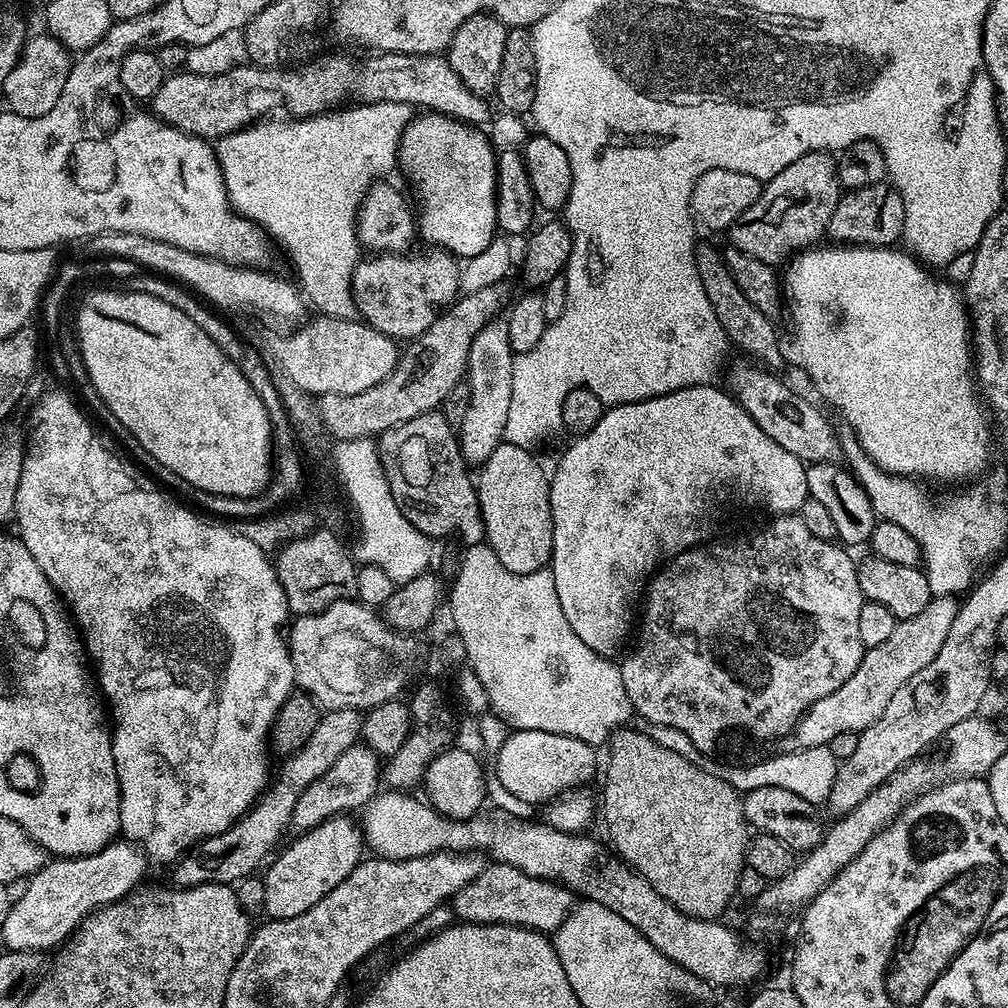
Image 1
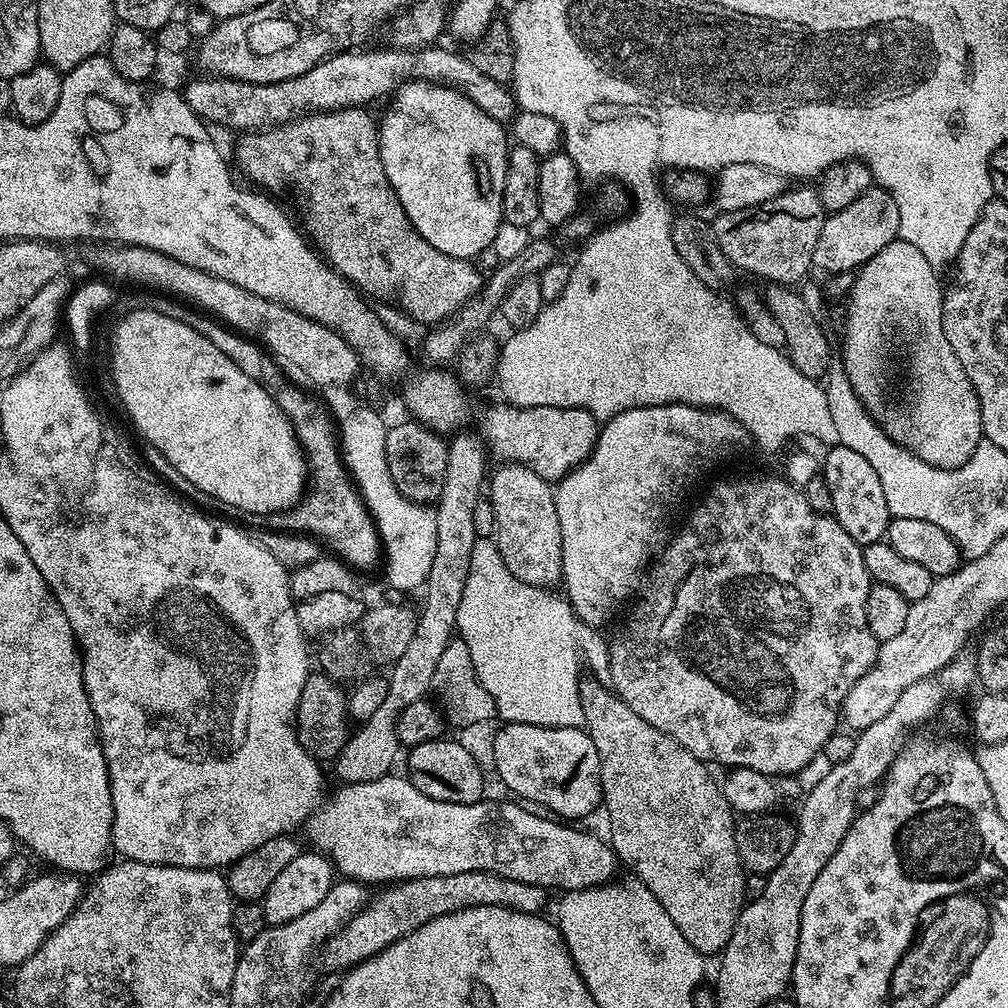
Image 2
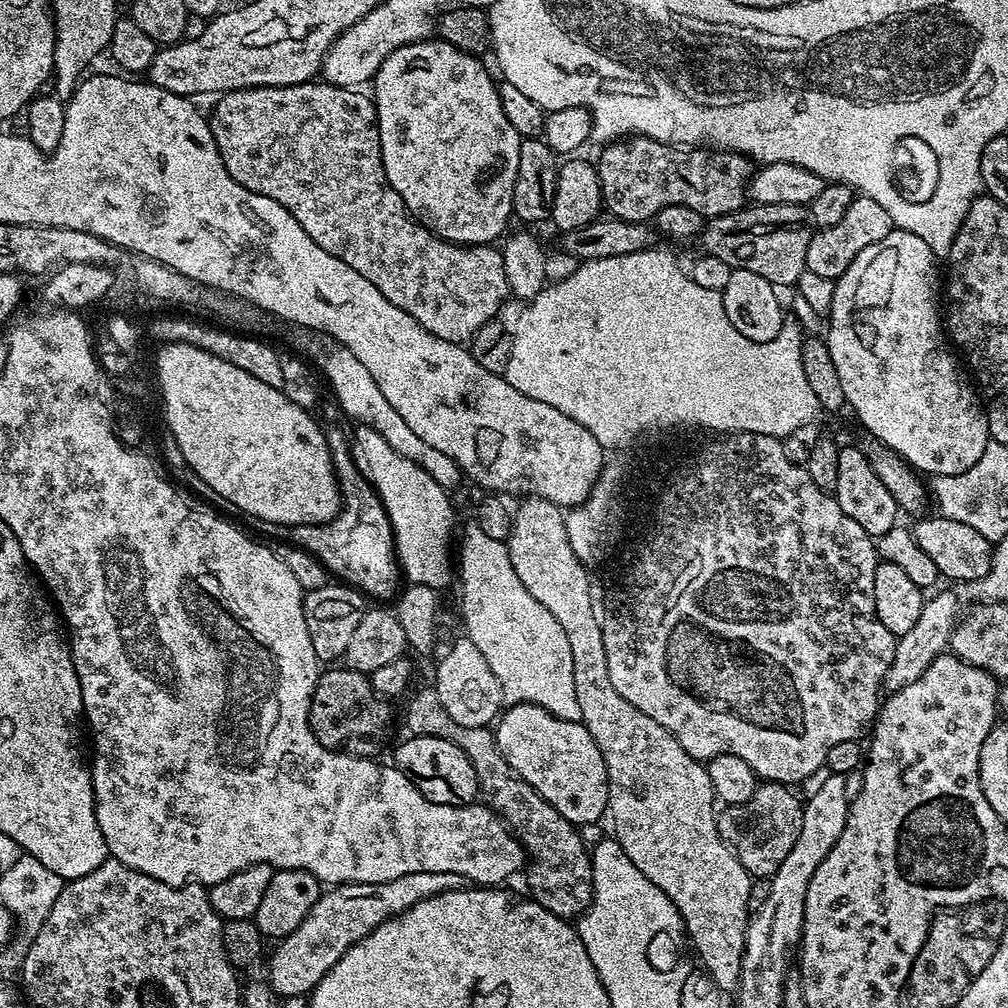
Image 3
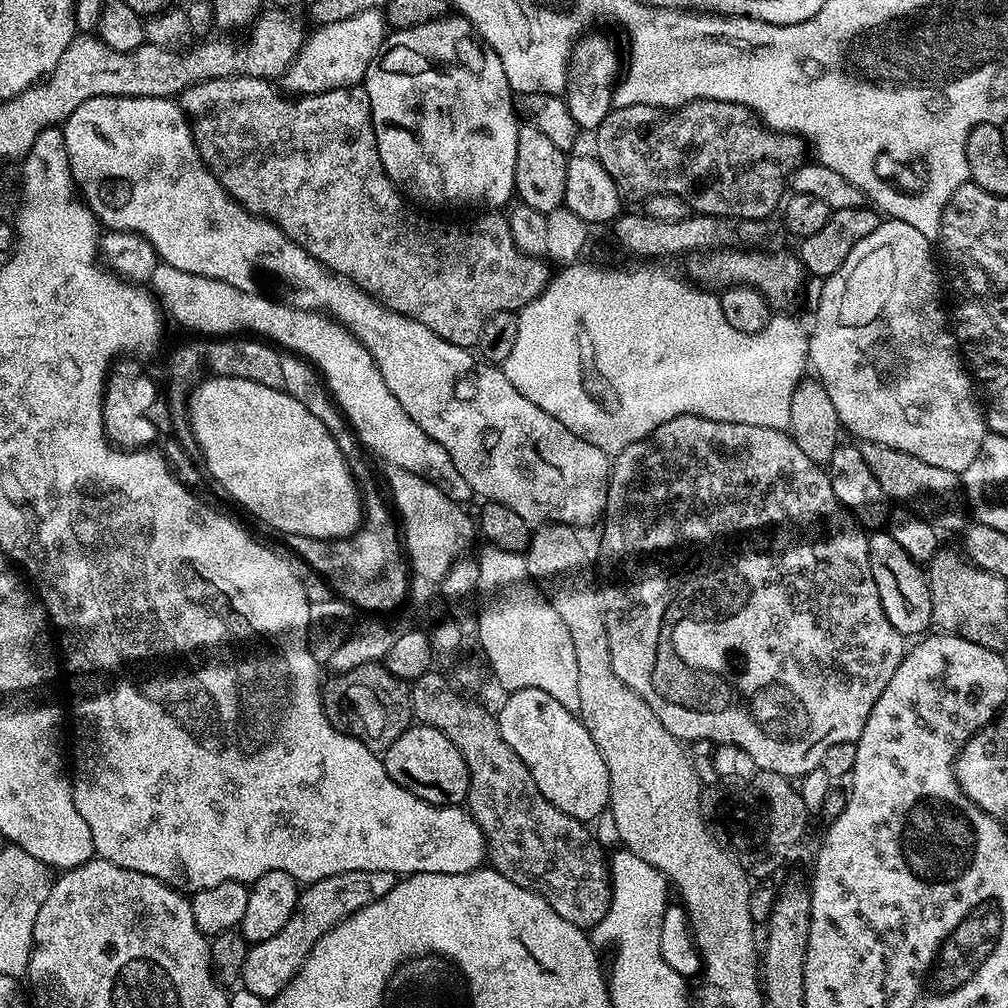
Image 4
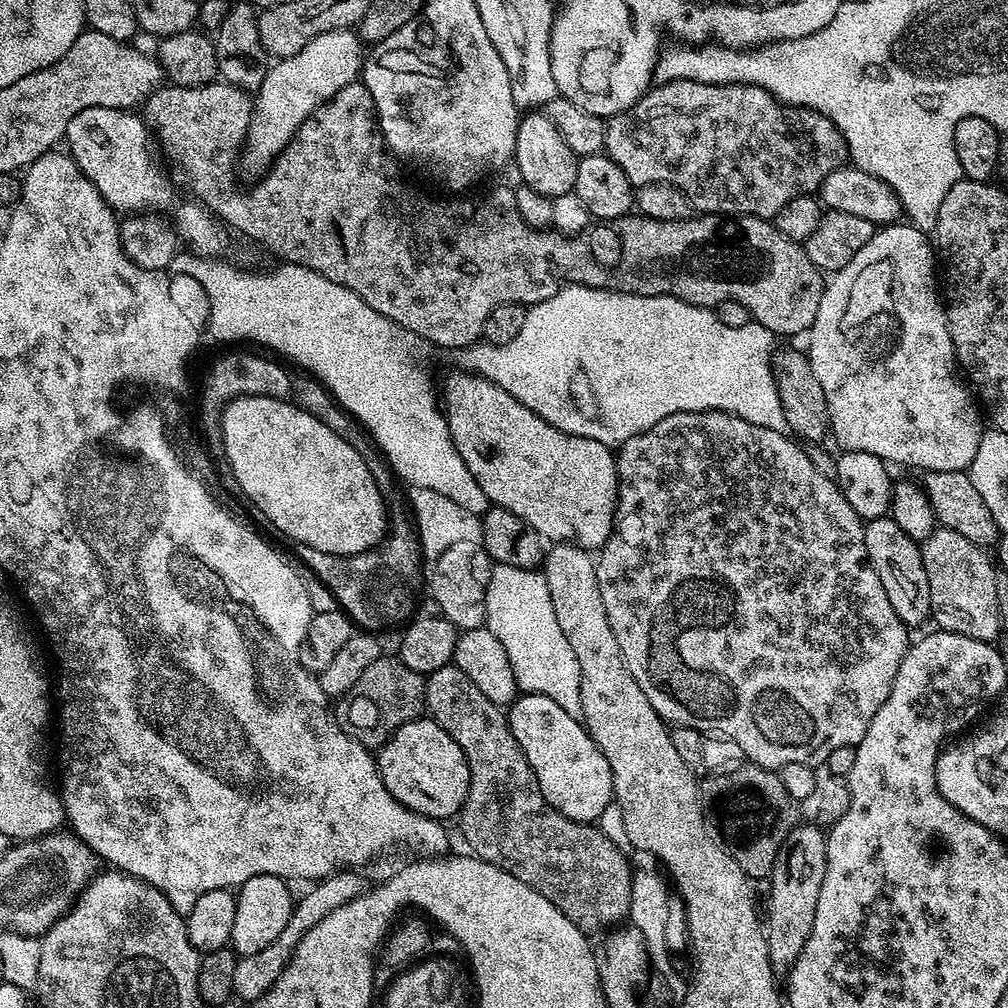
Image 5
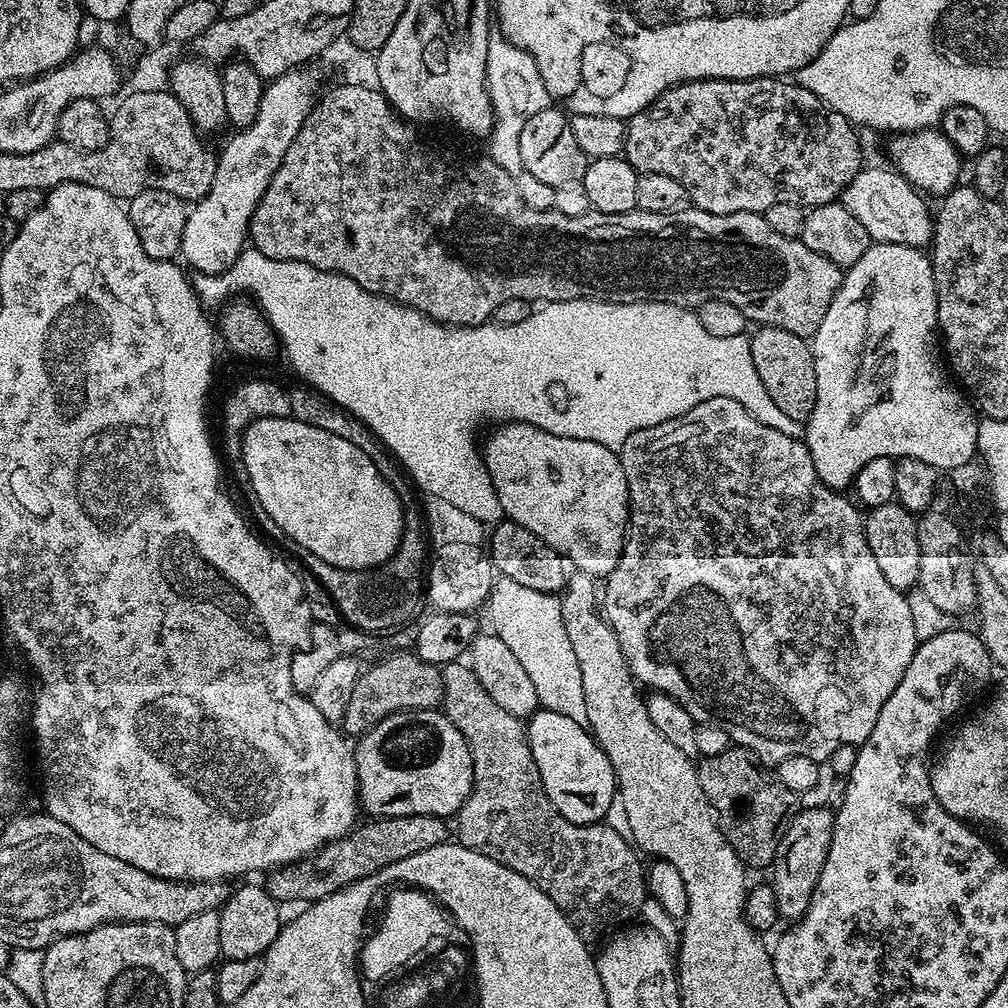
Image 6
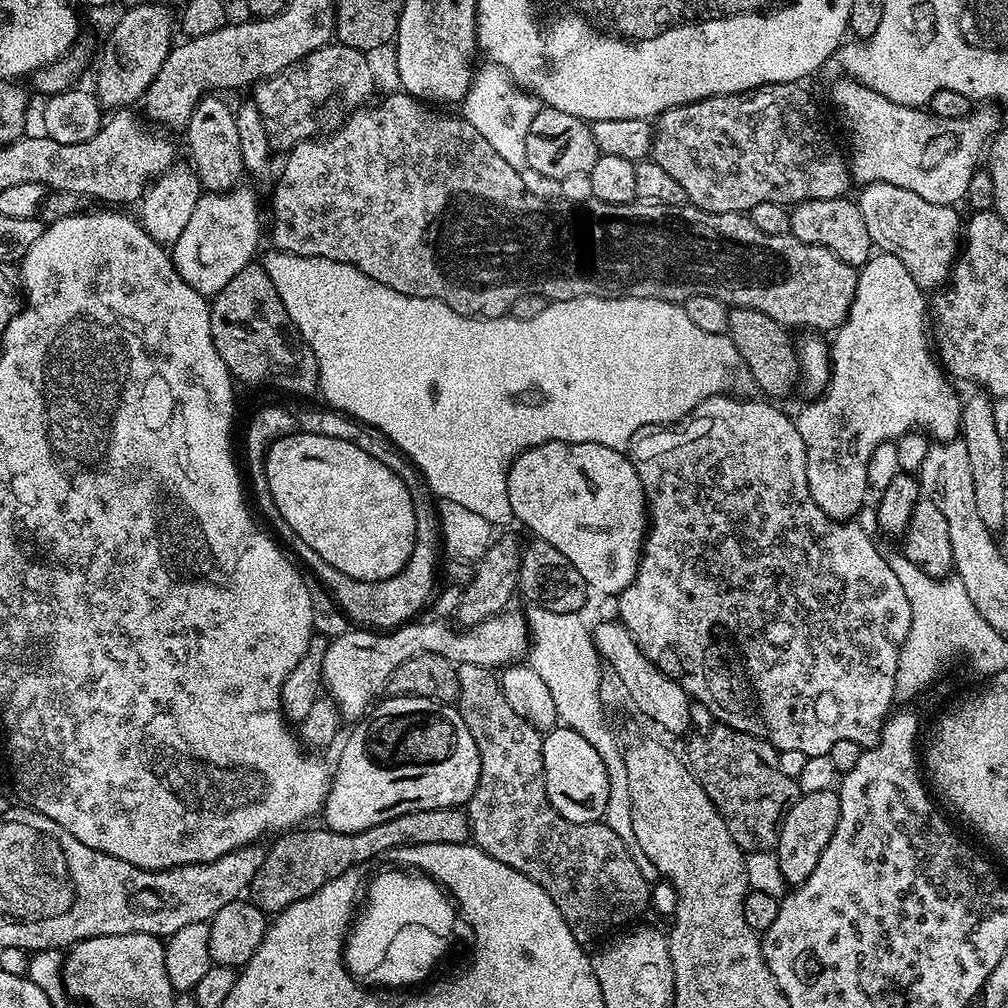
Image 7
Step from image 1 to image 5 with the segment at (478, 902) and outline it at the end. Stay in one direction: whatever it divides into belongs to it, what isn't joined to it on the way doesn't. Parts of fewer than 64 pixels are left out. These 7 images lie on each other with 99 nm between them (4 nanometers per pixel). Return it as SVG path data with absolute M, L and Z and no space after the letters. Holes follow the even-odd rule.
M337 870L331 876L325 876L323 880L313 883L309 887L312 889L301 900L299 897L298 903L292 909L290 922L286 926L286 930L282 930L280 937L274 942L270 942L270 946L266 946L266 950L258 950L258 954L241 956L237 959L234 968L234 986L232 987L235 999L251 1002L267 994L270 986L274 986L274 982L278 982L282 970L287 966L288 959L294 954L304 933L314 926L318 926L318 922L322 922L322 918L326 918L326 914L330 914L338 906L358 898L365 892L366 883L364 884L360 874L356 870Z

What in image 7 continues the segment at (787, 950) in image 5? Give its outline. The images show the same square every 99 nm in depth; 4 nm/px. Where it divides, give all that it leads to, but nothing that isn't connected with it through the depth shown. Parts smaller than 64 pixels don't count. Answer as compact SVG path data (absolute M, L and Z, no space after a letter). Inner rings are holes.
M835 787L803 793L798 802L790 806L780 821L780 837L774 849L785 885L795 886L810 878L814 866L818 866L818 858L822 858L822 850L826 850L830 838L834 838L834 826L838 826L839 817L840 794Z

